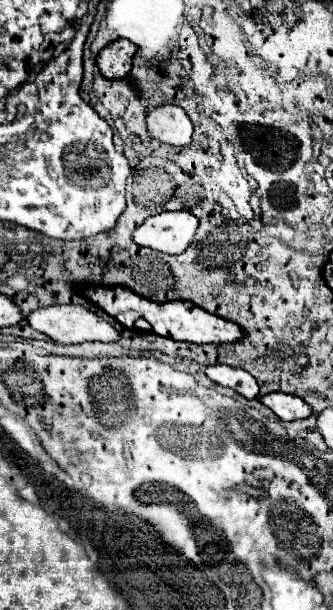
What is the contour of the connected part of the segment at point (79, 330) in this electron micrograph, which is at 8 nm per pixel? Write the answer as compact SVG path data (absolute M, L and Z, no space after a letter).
M50 305L36 309L28 315L30 327L48 335L56 343L86 343L120 341L120 331L116 331L108 321L88 311L82 305Z

